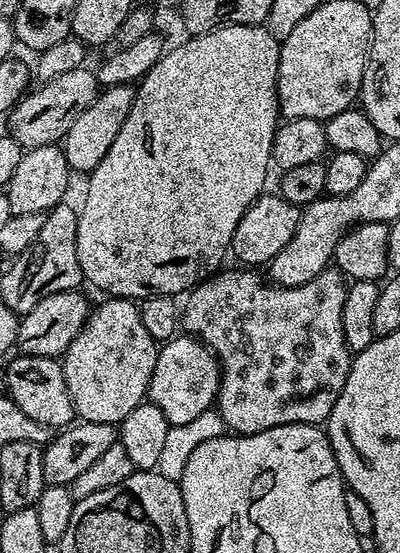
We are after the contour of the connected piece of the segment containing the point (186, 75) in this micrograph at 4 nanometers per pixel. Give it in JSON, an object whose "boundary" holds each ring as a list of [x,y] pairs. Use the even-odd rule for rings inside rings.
{"boundary":[[[221,25],[209,33],[197,33],[187,38],[181,45],[167,50],[154,67],[135,86],[130,115],[122,123],[122,131],[114,139],[106,159],[98,163],[92,172],[87,174],[88,190],[84,193],[84,206],[78,209],[78,263],[80,275],[96,289],[101,289],[108,297],[127,297],[143,299],[154,295],[184,295],[202,281],[207,281],[225,264],[224,256],[230,253],[234,227],[246,215],[248,208],[265,192],[264,180],[272,165],[272,148],[276,127],[281,120],[278,103],[278,59],[280,42],[264,25]]]}

